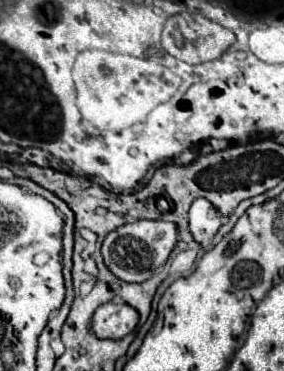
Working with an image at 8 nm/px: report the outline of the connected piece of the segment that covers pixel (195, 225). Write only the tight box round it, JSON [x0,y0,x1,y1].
[188,198,220,244]

